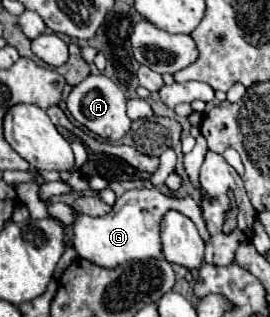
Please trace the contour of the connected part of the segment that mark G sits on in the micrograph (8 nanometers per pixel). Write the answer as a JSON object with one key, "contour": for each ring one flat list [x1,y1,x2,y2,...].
{"contour":[[147,187,147,189,133,189,133,191,127,191,121,197,117,197,111,213,107,213,105,217,89,217,89,215,77,213,77,219,73,221,73,227,71,227,73,249,77,251,77,255,81,259,87,259,87,261,91,261,99,267,107,267,107,269,117,267,131,259,139,261,139,259,161,257,159,221,169,209,177,209,179,213,189,215,191,221,197,225,201,237,205,241,209,239,199,205,191,197,175,199,175,197,159,193,155,187]]}

